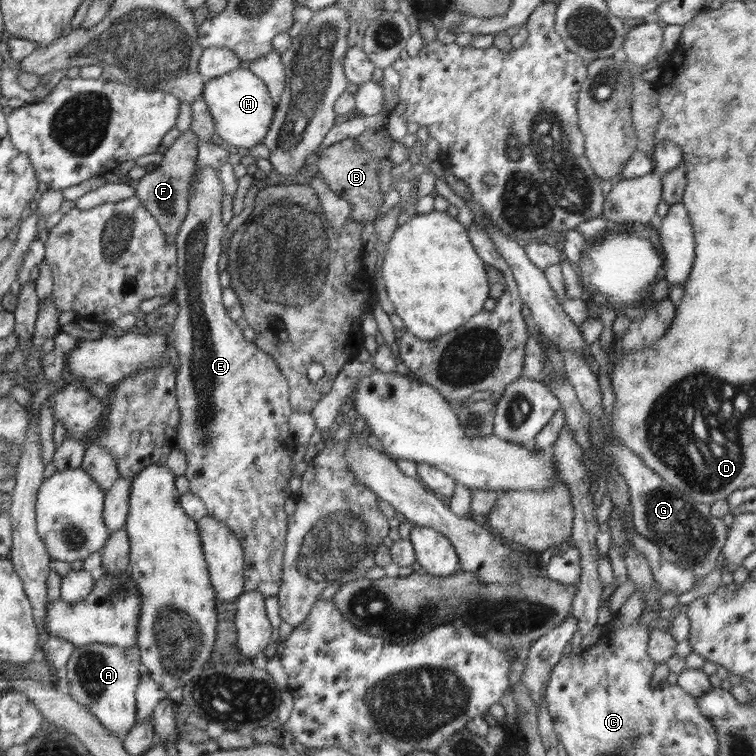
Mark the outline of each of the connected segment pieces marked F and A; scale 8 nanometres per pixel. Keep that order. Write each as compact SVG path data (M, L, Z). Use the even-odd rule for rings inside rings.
M192 129L182 131L178 140L173 146L167 148L164 159L154 170L147 172L136 186L135 196L146 207L146 210L157 220L160 228L165 234L165 241L174 245L177 241L177 234L180 225L184 222L189 209L189 188L192 173L197 165L198 147L200 146L199 136L192 132Z
M90 643L77 646L70 655L67 666L63 669L62 676L65 681L65 689L69 695L80 704L83 704L101 723L106 730L113 735L127 734L137 722L137 700L136 689L140 680L139 650L136 646L124 648L121 646Z

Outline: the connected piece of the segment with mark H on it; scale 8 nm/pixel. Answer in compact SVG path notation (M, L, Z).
M236 68L230 74L206 80L202 97L208 105L212 115L215 133L230 146L236 148L252 149L264 142L272 122L276 104L268 93L268 88L260 78L257 78L249 69Z

